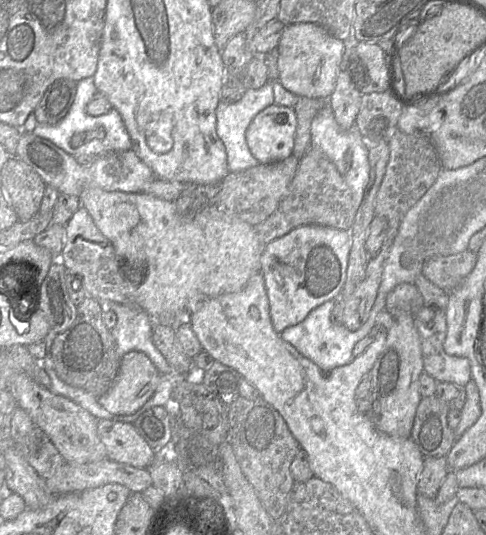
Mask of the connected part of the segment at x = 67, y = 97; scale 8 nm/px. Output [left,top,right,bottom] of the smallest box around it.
[33,79,77,125]

